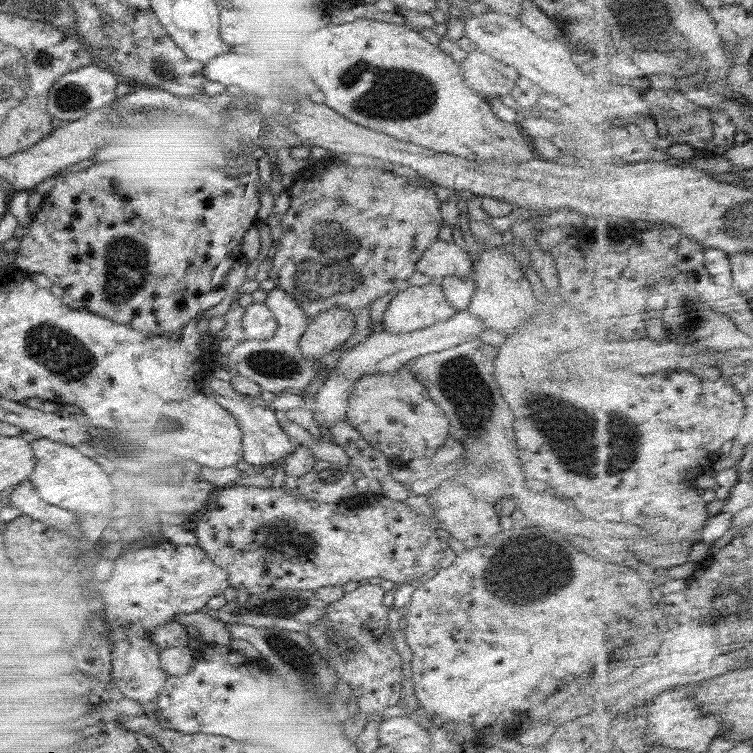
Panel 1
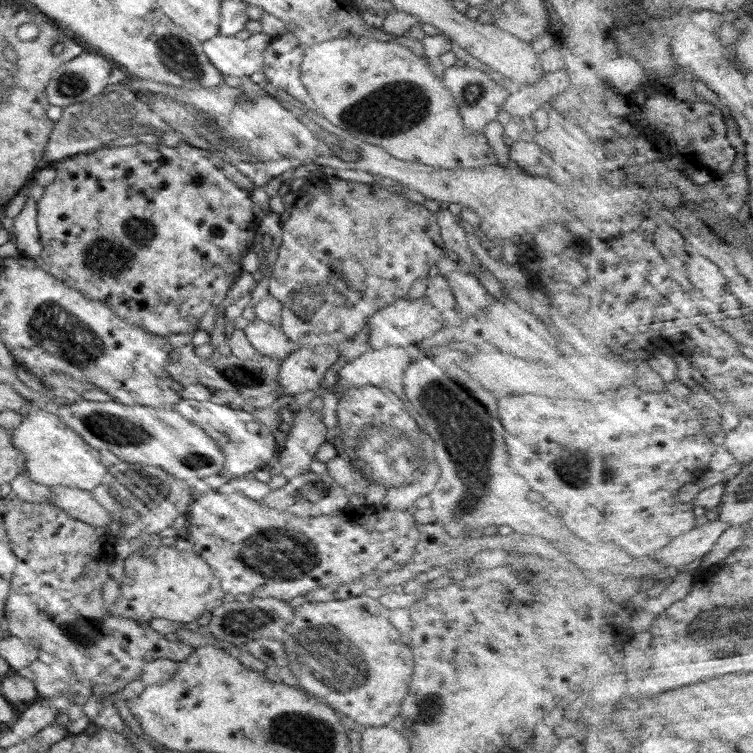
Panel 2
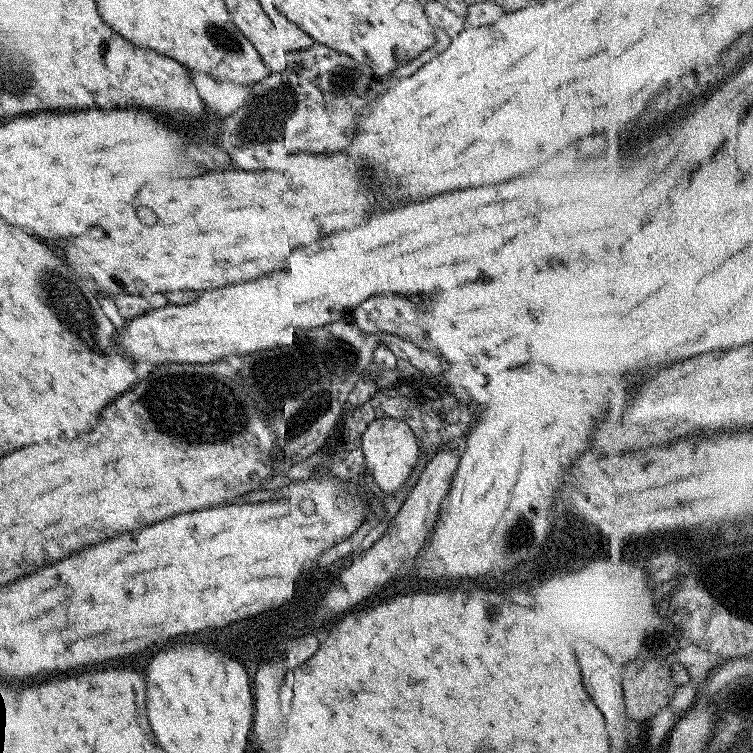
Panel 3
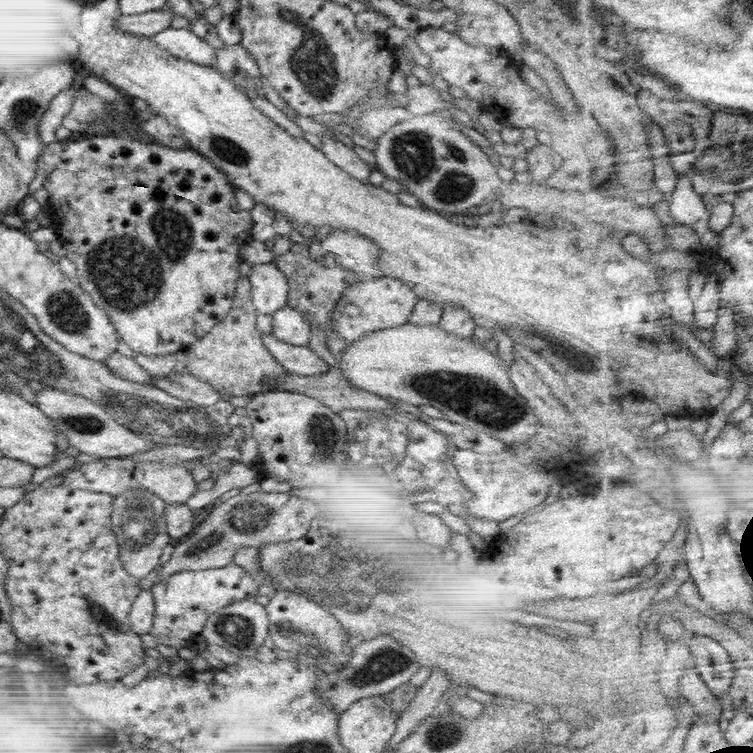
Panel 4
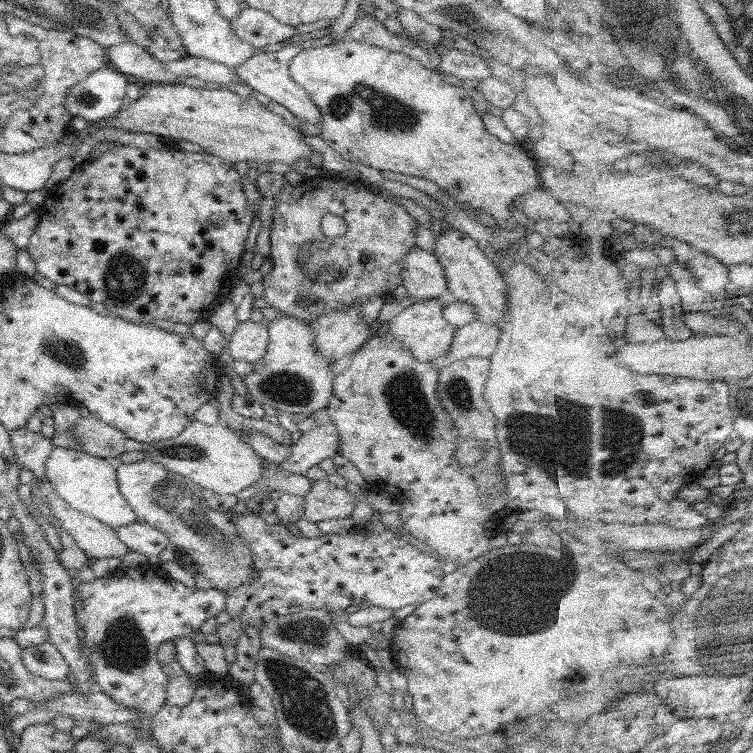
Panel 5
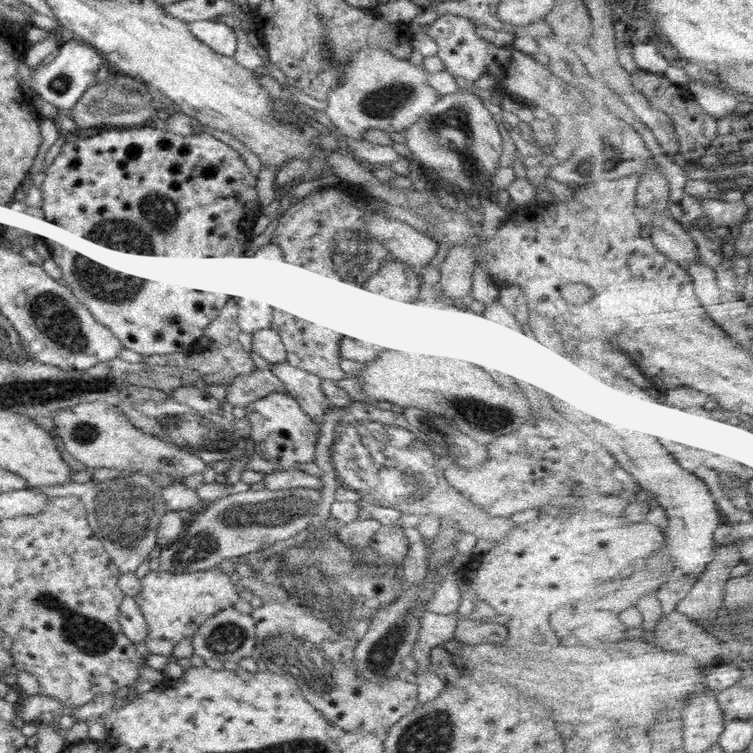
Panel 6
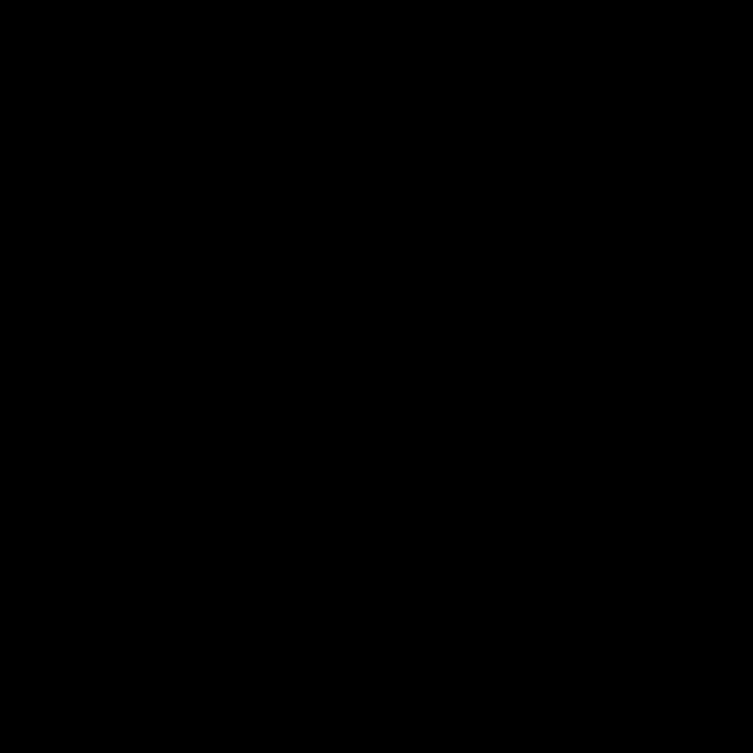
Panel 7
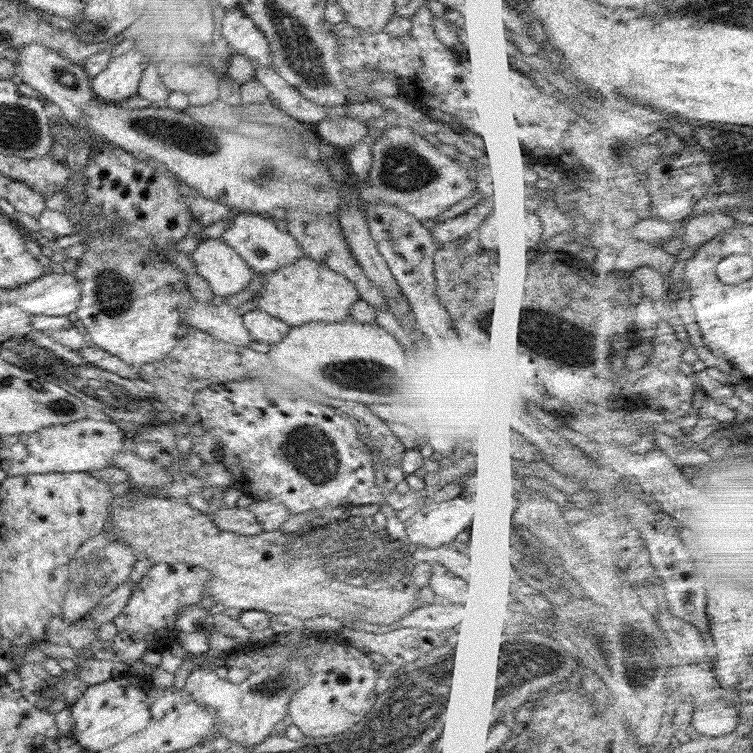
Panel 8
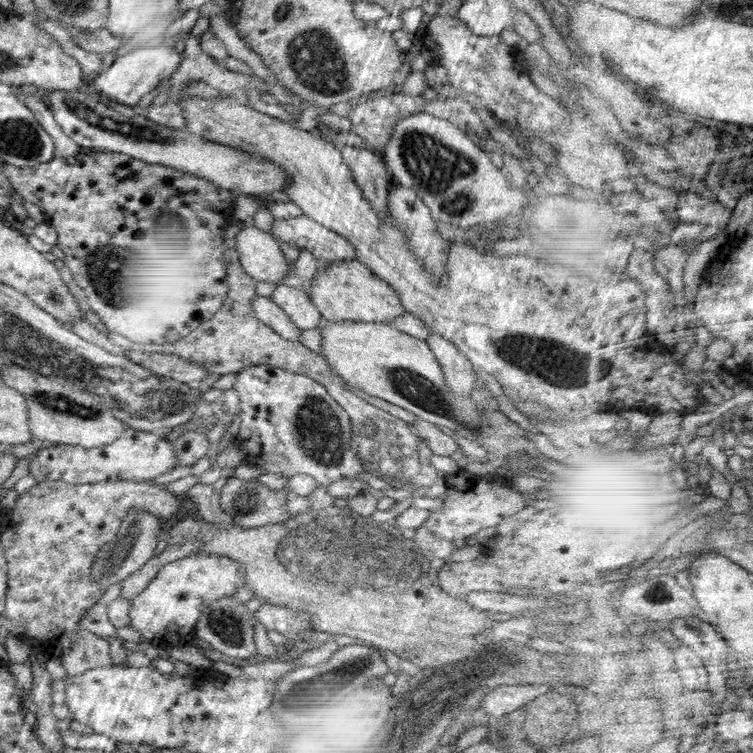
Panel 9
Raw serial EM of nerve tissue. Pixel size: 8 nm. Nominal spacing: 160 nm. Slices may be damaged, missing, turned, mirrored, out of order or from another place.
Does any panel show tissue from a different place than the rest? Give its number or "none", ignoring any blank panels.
3

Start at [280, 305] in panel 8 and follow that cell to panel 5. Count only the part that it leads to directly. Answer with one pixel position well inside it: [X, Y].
[422, 327]

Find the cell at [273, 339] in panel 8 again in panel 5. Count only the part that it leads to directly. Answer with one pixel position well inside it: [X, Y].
[249, 343]

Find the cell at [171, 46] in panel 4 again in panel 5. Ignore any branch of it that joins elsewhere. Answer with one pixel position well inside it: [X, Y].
[269, 74]

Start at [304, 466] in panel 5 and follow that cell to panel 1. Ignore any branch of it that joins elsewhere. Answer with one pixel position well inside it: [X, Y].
[384, 353]

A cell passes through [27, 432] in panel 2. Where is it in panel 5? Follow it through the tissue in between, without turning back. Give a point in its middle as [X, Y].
[89, 484]

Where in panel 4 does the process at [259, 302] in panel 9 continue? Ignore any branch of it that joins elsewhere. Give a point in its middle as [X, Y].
[301, 361]

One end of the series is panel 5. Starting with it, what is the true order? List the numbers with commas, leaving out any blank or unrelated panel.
5, 1, 2, 6, 4, 9, 8

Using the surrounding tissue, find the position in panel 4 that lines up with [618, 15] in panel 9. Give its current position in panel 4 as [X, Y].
[607, 12]

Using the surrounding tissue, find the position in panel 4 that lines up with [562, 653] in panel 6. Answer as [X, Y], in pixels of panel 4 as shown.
[575, 646]

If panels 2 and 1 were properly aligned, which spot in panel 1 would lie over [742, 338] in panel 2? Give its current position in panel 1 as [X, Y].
[748, 325]

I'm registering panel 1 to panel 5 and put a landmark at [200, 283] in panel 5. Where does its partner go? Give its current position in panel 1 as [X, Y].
[194, 285]

